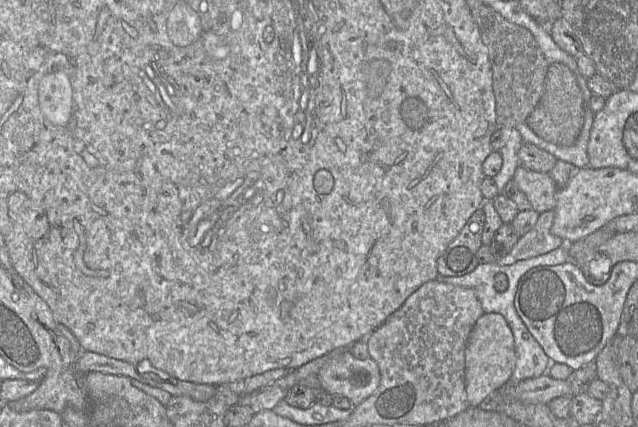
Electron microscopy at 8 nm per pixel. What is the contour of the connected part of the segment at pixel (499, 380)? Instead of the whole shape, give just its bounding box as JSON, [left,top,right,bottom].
[465,313,516,407]

